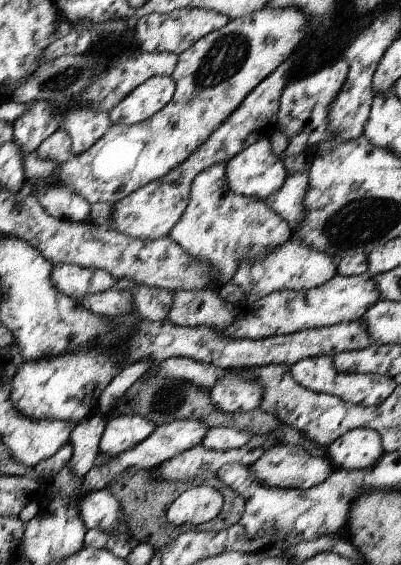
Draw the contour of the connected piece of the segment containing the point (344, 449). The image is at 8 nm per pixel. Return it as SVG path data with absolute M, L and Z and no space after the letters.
M370 428L347 431L325 449L325 455L335 469L349 470L371 468L384 452L380 434Z

